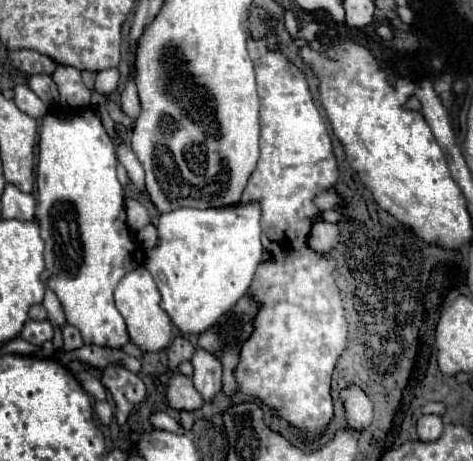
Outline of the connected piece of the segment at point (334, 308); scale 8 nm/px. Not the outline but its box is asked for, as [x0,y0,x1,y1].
[234,16,350,442]

